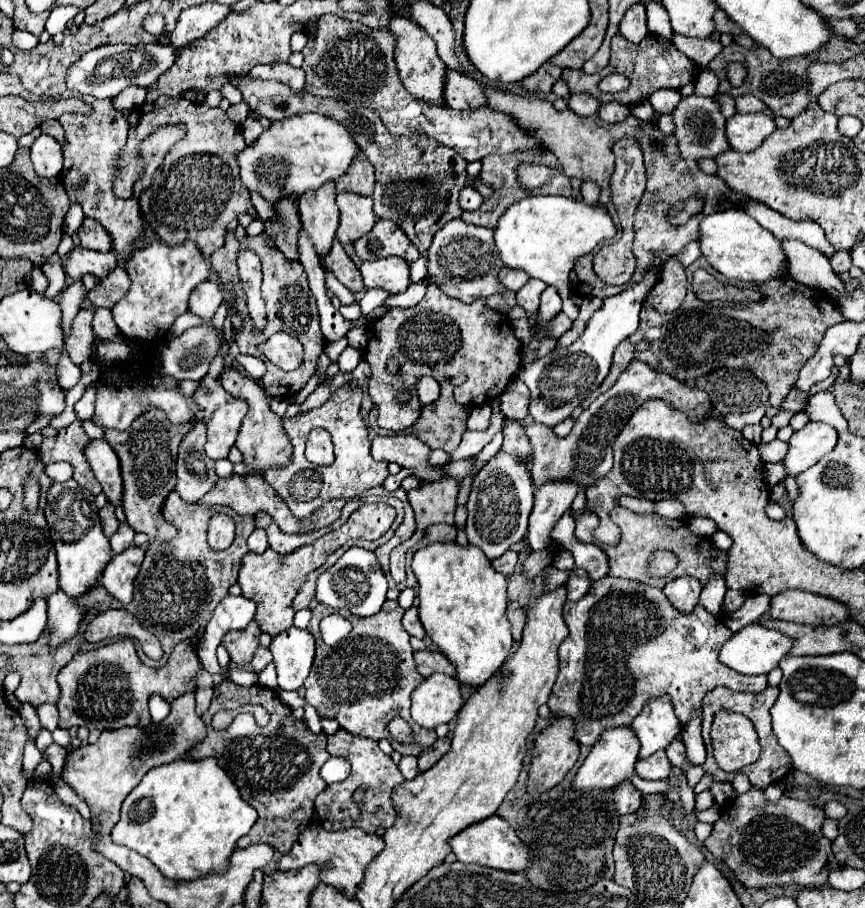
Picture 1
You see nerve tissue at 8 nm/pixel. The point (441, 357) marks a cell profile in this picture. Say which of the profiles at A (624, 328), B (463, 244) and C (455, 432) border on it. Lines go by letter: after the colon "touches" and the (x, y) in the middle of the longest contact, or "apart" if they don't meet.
A: touches (517, 372)
B: touches (456, 297)
C: touches (417, 419)

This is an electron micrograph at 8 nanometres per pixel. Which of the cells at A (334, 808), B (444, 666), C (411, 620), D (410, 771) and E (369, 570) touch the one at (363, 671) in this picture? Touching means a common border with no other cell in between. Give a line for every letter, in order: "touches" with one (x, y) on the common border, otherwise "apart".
A: touches (358, 734)
B: touches (415, 666)
C: touches (403, 625)
D: touches (410, 755)
E: touches (373, 614)

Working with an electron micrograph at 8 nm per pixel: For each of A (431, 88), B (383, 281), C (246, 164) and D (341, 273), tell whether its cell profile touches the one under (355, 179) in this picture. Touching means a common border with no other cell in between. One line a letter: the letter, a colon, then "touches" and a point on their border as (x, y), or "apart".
A: apart
B: apart
C: touches (350, 167)
D: apart

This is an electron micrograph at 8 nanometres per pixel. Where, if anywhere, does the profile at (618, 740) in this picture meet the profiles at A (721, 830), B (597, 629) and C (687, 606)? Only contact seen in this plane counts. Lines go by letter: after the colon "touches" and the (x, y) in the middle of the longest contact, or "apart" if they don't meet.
A: apart
B: touches (607, 729)
C: apart

